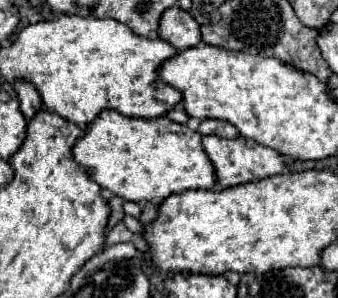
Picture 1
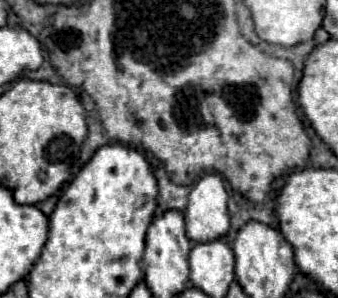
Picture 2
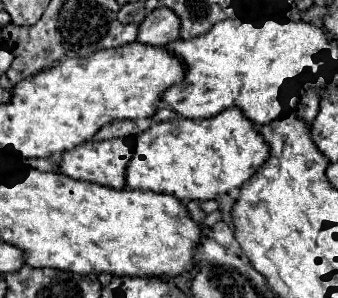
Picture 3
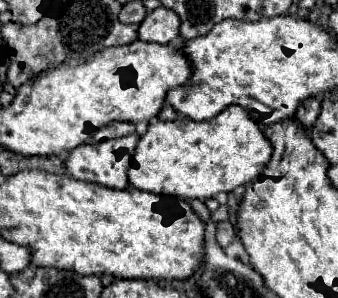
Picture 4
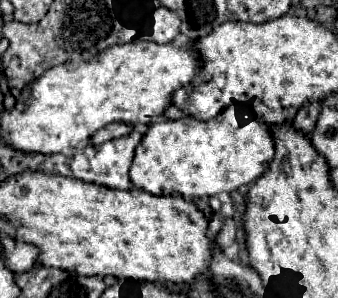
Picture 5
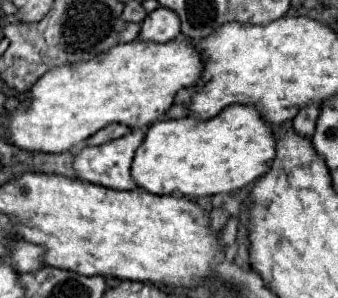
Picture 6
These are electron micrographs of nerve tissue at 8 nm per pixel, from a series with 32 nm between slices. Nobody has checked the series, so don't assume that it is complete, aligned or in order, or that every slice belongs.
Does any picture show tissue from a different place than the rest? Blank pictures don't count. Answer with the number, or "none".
2

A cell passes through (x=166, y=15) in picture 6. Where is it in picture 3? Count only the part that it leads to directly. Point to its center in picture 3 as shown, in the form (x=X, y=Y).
(x=160, y=27)

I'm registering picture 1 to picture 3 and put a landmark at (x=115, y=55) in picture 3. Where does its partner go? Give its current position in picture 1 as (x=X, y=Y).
(x=222, y=55)

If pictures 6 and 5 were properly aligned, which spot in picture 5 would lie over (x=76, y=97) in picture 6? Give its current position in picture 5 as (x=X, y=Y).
(x=76, y=97)

